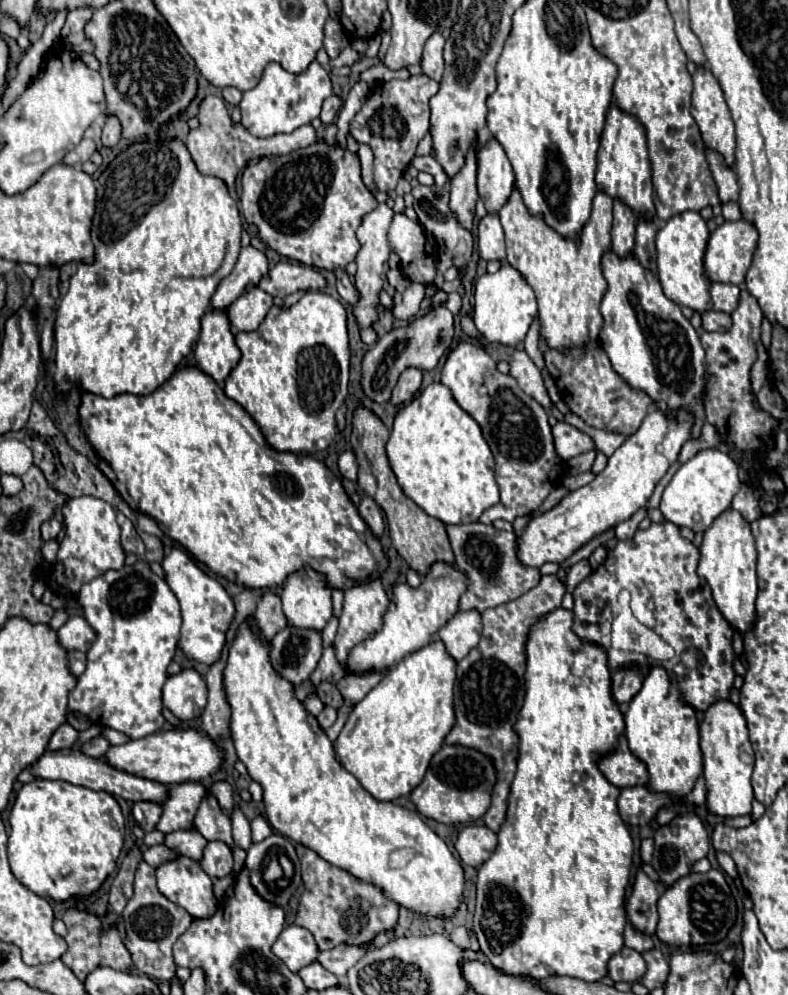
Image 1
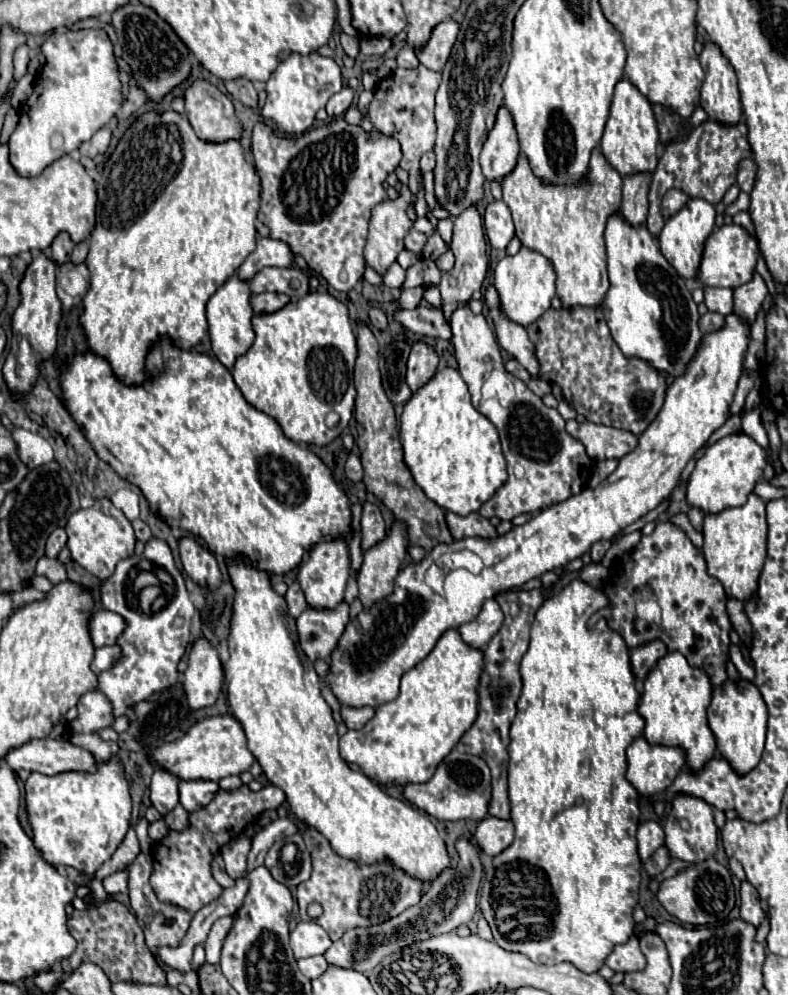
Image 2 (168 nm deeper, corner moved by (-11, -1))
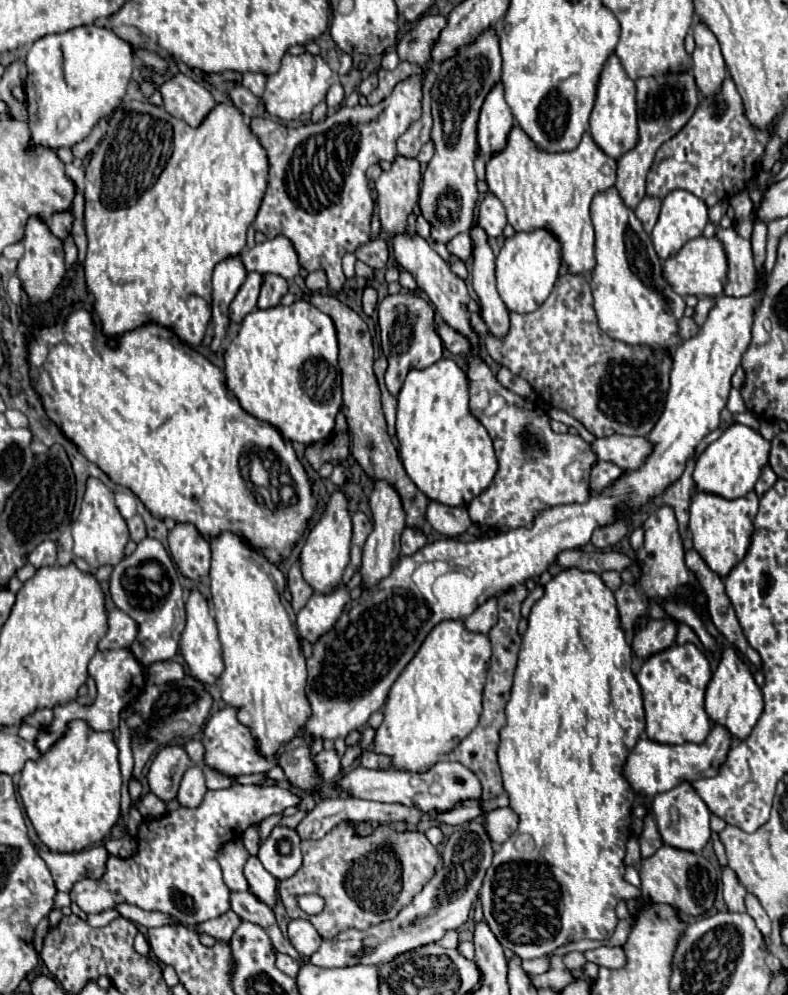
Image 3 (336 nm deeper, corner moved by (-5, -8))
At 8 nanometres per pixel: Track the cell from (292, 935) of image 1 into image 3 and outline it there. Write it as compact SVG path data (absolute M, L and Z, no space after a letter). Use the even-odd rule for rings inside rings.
M301 918L289 922L289 940L301 956L311 956L311 952L315 952L315 948L319 948L321 944L321 936L313 928L313 924Z

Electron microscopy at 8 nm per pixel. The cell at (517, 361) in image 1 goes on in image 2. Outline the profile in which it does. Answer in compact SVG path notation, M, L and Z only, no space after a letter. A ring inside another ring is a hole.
M493 285L487 287L485 301L491 307L491 319L495 321L499 345L511 357L515 357L533 379L539 379L539 361L535 357L535 347L533 347L527 331L521 329L521 325L513 325L513 321L505 321L505 317L501 317L501 309L497 309L497 291L493 289Z

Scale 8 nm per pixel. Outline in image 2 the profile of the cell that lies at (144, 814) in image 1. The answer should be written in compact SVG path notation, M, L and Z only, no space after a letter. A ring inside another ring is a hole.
M157 769L153 773L151 781L151 805L165 817L169 811L173 811L179 803L179 793L177 793L177 783L179 779L173 777L171 773L165 773L163 769Z

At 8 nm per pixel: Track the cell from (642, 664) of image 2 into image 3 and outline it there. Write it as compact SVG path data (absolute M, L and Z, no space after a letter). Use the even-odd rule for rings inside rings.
M673 618L649 620L645 628L635 632L635 638L633 638L633 644L631 644L637 658L645 660L647 656L661 652L661 650L669 648L671 644L675 644L677 626L679 626L679 622L673 620Z

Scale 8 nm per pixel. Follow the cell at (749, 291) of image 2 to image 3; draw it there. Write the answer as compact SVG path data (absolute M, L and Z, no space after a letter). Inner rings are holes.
M717 226L715 236L721 240L727 254L727 284L723 294L727 296L745 296L755 290L755 264L751 252L751 240L741 238L735 228Z

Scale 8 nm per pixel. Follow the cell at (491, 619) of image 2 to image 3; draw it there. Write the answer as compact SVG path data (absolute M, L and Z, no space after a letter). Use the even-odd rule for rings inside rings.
M489 598L485 604L481 604L473 614L469 614L465 618L465 624L471 632L483 632L487 634L491 630L491 626L497 620L497 598Z

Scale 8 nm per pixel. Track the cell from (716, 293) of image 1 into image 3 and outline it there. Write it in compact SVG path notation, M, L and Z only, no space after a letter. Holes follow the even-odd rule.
M699 298L699 304L695 306L695 314L693 314L693 320L695 320L699 326L705 322L707 312L711 310L711 304L713 304L711 298Z

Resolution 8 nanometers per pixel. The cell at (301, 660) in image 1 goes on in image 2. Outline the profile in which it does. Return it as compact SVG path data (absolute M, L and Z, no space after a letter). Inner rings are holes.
M345 601L333 611L329 609L317 611L307 607L297 617L299 647L303 649L307 659L311 663L315 663L317 659L329 663L331 653L335 651L347 623L349 623L349 605Z

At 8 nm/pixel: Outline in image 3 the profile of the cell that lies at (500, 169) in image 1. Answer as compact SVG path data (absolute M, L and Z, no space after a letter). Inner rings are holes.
M497 82L489 94L485 96L485 102L481 106L481 114L479 114L479 122L477 122L477 142L479 148L491 156L495 152L499 152L499 148L503 148L503 144L507 142L509 130L513 128L515 120L511 114L511 108L507 106L505 98L503 98L503 84Z

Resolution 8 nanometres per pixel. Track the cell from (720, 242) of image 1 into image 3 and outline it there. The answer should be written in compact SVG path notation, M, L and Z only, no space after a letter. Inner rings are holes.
M705 236L689 240L675 256L669 256L663 262L663 278L681 296L723 294L723 284L727 282L727 256L723 256L723 244L719 244L719 240L715 238L705 238Z

